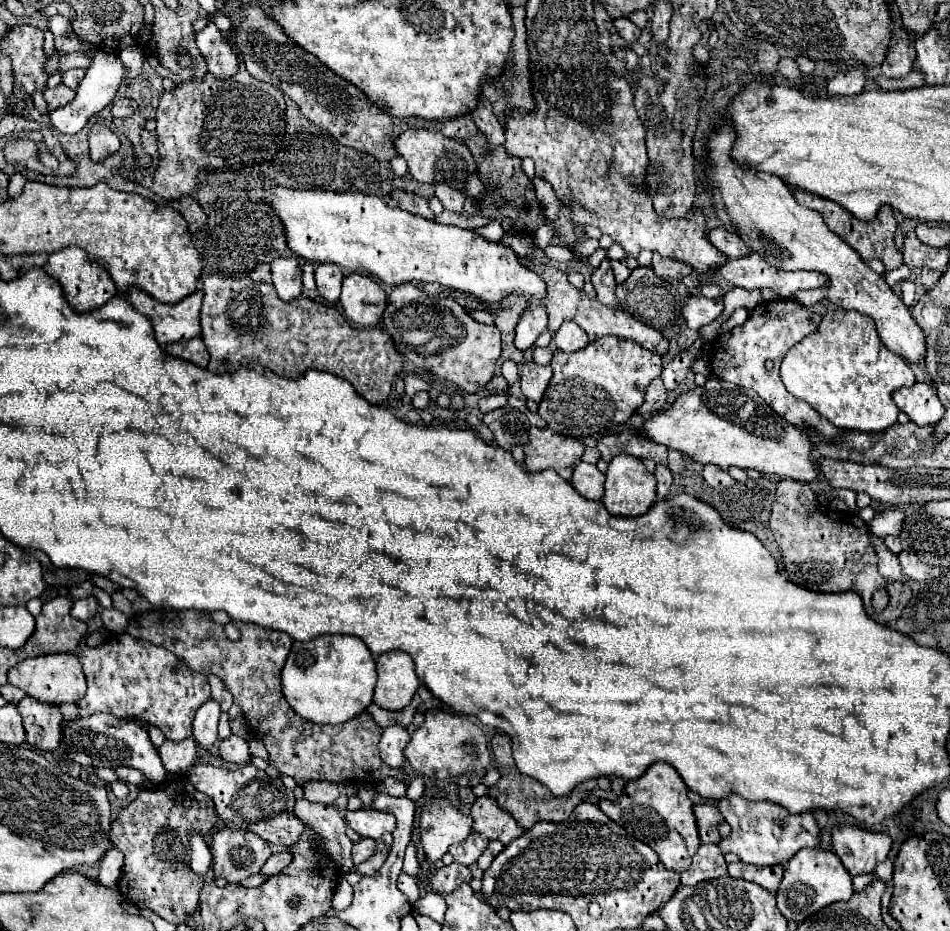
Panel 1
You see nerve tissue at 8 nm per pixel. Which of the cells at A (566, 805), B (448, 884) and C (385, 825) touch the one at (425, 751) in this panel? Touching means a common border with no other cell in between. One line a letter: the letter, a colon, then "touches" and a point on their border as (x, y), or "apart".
A: touches (490, 750)
B: apart
C: apart

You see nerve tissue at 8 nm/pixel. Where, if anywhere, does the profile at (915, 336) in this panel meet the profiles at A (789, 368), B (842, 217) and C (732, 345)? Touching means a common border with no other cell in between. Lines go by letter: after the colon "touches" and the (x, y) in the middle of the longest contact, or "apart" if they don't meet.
A: touches (876, 331)
B: touches (829, 227)
C: touches (799, 303)

